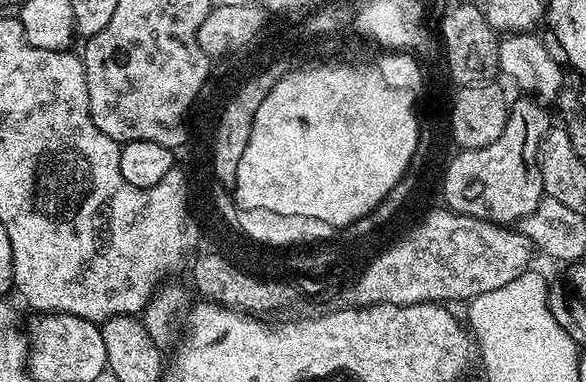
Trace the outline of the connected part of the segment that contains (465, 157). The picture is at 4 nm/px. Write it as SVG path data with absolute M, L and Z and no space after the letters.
M531 95L520 96L520 101L510 106L505 131L480 149L456 152L442 172L441 187L446 208L454 213L480 217L504 227L518 223L543 200L545 194L539 170L539 144L553 127L547 114L548 106Z

